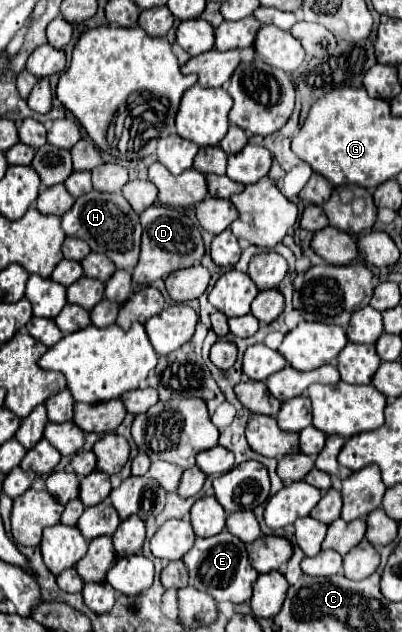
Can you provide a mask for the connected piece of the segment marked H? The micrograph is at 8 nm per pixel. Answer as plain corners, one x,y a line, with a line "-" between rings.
91,190
79,196
69,212
63,214
61,226
67,236
83,238
93,252
105,254
117,268
131,270
139,260
139,244
141,244
141,224
139,214
131,210
129,202
123,194
105,194

